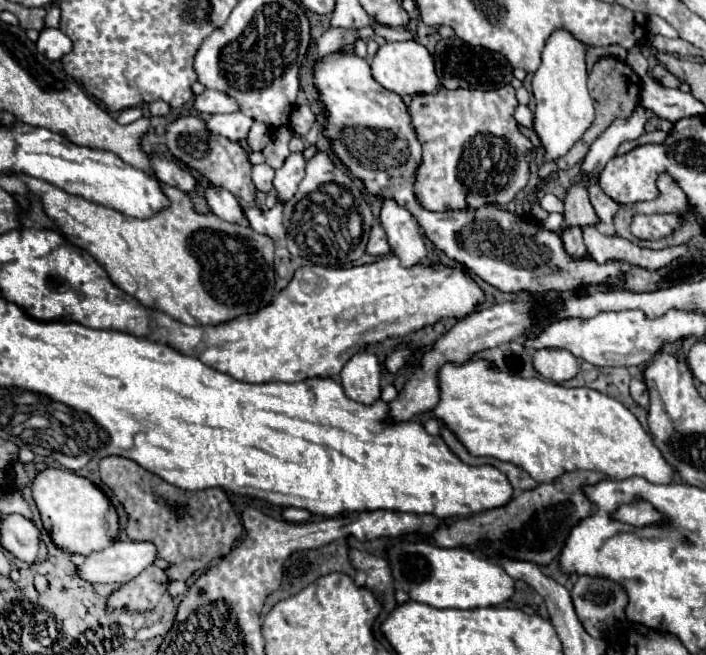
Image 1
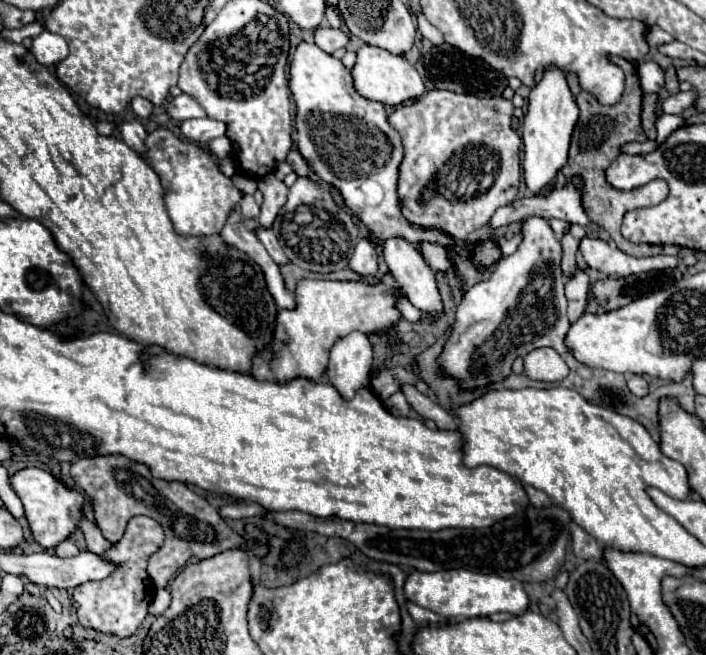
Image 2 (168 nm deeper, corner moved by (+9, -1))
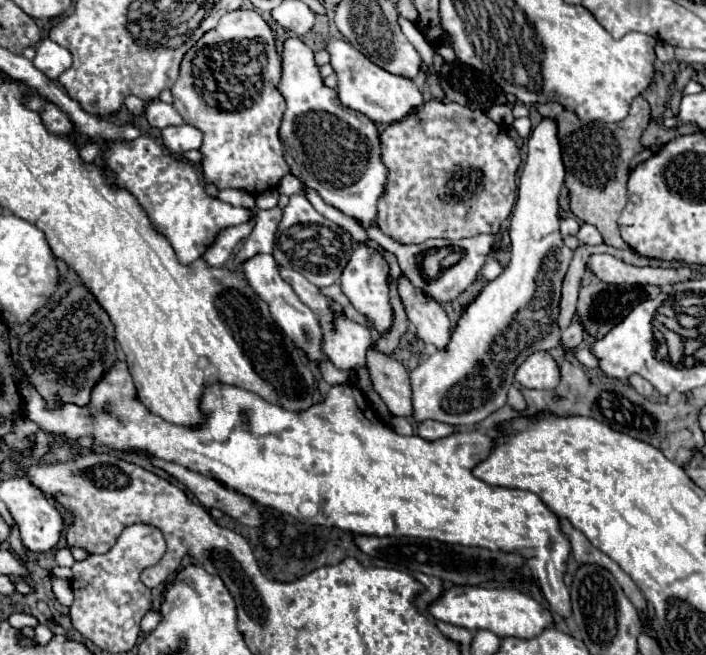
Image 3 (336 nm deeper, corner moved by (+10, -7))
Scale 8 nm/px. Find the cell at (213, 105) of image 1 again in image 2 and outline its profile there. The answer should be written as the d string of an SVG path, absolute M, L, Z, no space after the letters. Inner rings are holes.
M178 95L172 97L166 103L166 113L176 119L176 121L184 121L184 119L194 119L194 117L206 117L206 111L188 95Z

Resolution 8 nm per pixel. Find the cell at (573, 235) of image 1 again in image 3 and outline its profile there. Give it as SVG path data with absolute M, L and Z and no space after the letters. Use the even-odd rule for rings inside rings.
M575 315L571 319L571 325L561 333L561 341L563 341L565 347L575 349L581 343L581 339L583 339L583 323L581 323L579 315Z

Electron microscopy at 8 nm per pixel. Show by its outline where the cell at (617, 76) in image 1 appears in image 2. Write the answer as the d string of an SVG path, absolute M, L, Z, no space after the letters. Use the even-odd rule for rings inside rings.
M612 57L612 61L616 65L620 65L626 73L624 97L614 107L600 105L586 91L582 91L576 97L576 103L580 107L580 117L578 117L578 123L574 127L574 133L572 133L570 157L568 157L568 163L564 165L562 173L566 175L566 179L572 179L572 177L582 179L580 191L582 191L582 207L584 207L586 215L590 217L590 221L594 221L596 225L600 225L602 229L606 229L610 233L610 237L618 245L618 249L622 249L624 253L636 255L636 257L650 257L650 255L658 255L662 251L662 247L660 245L634 245L634 243L630 243L628 239L624 239L620 235L620 223L622 223L622 217L624 217L626 211L632 211L632 209L638 209L638 207L658 205L666 199L666 195L664 193L654 193L656 189L650 189L650 187L638 187L638 189L632 189L632 191L618 191L606 181L606 169L620 155L620 147L624 143L632 143L632 141L646 141L646 135L644 135L642 125L640 125L642 89L640 89L640 79L638 79L636 67L632 63L620 59L620 57Z

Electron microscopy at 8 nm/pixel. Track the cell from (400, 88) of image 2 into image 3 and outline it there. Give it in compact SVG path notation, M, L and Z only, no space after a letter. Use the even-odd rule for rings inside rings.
M331 39L327 41L327 51L331 55L331 65L337 73L337 91L339 99L345 107L361 111L375 123L393 123L409 115L413 109L417 109L423 103L423 95L409 77L393 75L375 63L371 63L365 55L361 55L351 43Z

